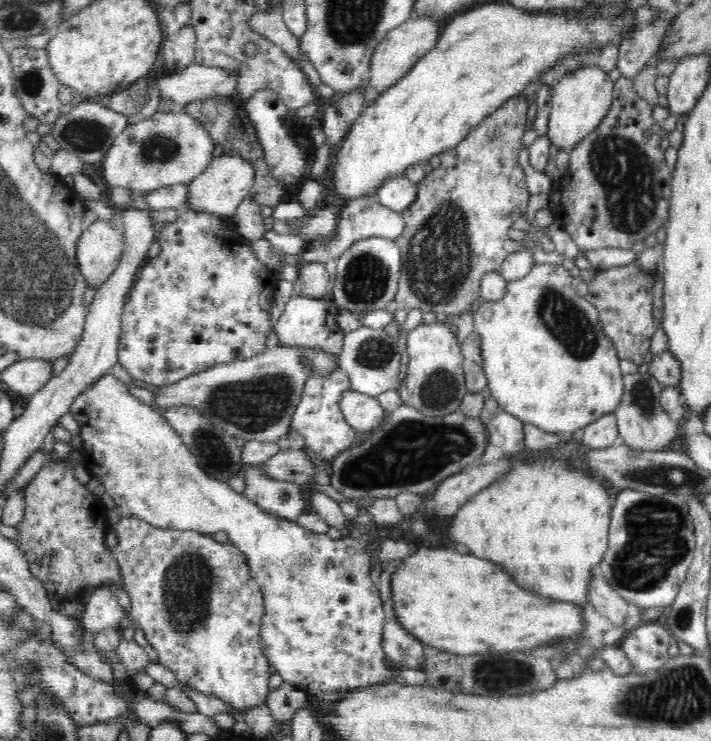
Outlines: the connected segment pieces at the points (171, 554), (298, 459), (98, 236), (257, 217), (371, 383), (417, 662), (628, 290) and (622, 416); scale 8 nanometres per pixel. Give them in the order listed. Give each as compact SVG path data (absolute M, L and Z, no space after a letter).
M124 513L120 521L112 529L115 531L116 537L118 537L118 545L112 552L120 565L121 576L124 580L123 588L130 597L132 606L130 608L130 618L143 631L150 647L156 651L159 664L168 667L177 676L178 682L184 682L186 686L202 694L210 694L227 702L237 712L264 704L269 691L268 678L270 678L271 674L269 662L265 659L264 652L261 651L259 641L261 618L264 614L263 594L256 581L250 577L250 569L244 553L230 542L228 544L216 542L212 535L204 535L197 531L176 531L175 529L157 528L127 513Z
M304 447L296 450L278 451L261 465L261 471L270 479L300 484L311 482L316 473Z
M96 219L77 240L77 266L87 286L98 288L124 252L123 229L116 219Z
M251 195L240 201L232 221L236 223L237 231L245 239L260 240L263 238L264 216L260 213L260 204L254 201Z
M362 325L344 334L342 352L337 360L339 368L347 376L349 388L362 394L377 397L387 390L398 390L398 374L402 372L400 350L397 337L386 333L385 329L373 329Z
M388 618L387 623L384 623L382 648L385 657L393 666L421 670L425 660L425 647L394 618Z
M638 262L628 263L628 266L612 267L595 275L596 278L587 284L588 292L585 299L599 311L604 332L612 339L619 358L629 359L641 365L649 359L652 335L661 324L661 320L656 319L652 313L654 276L646 272L644 267L640 268Z
M649 373L623 374L623 395L613 412L617 422L617 434L624 445L638 452L660 452L667 450L676 438L679 424L677 419L664 411L660 402L663 385Z

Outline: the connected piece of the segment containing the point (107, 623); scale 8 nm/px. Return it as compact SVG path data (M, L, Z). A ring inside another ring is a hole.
M100 590L84 603L82 624L84 631L92 634L114 627L118 630L119 622L124 617L124 609L120 607L116 595Z

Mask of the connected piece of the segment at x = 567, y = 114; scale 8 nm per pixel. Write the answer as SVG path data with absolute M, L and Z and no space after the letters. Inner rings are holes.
M599 66L584 68L584 71L577 71L574 75L561 79L553 88L552 111L548 116L547 137L550 142L568 153L583 138L595 131L604 116L611 111L614 86L615 82Z

